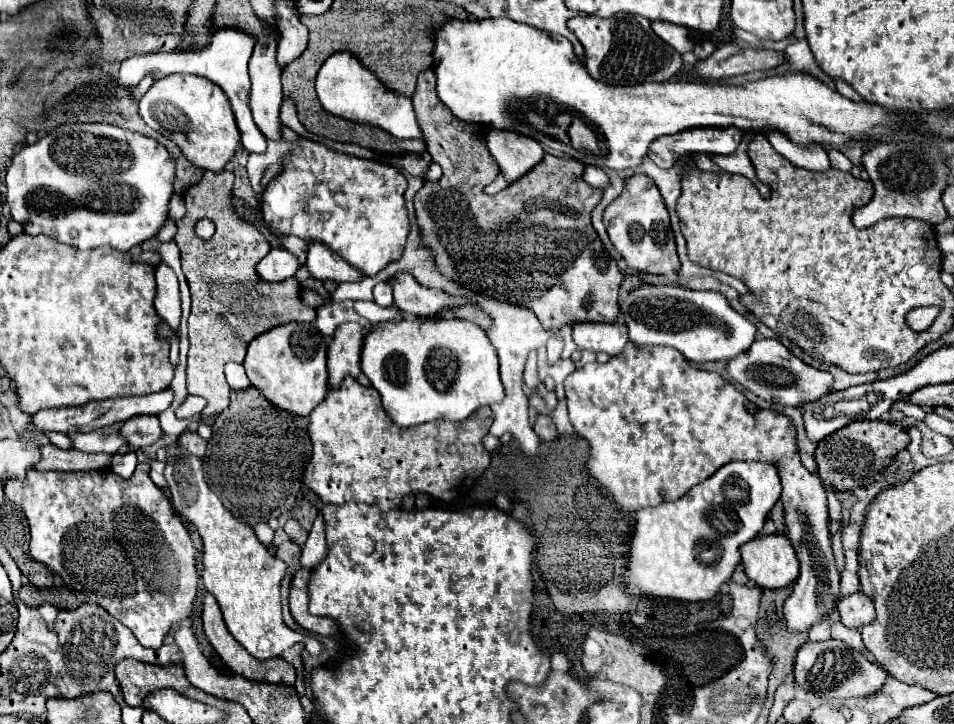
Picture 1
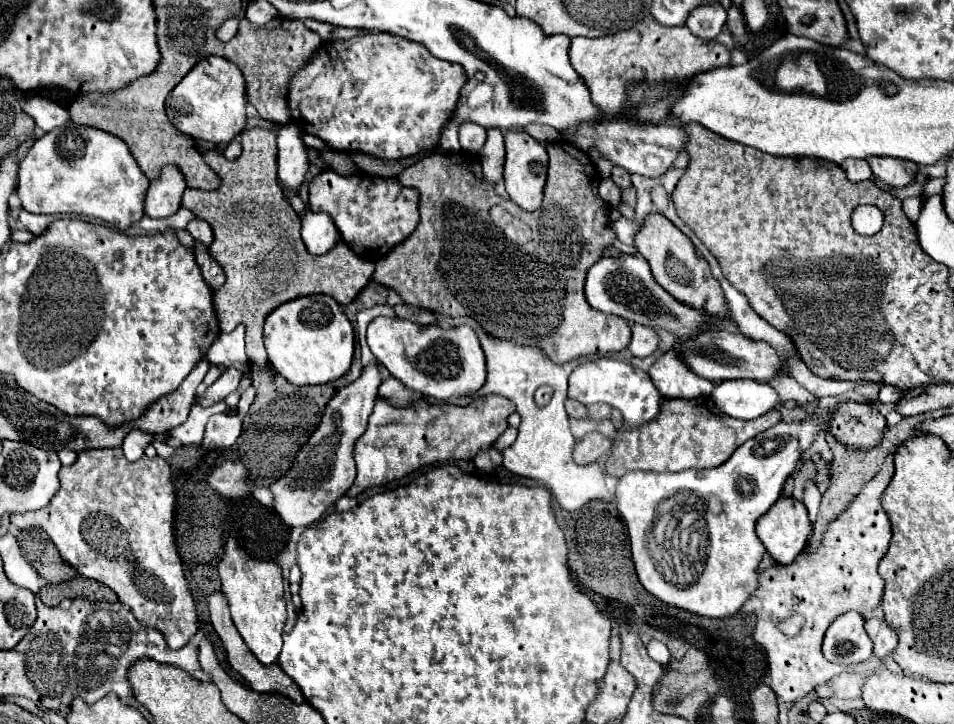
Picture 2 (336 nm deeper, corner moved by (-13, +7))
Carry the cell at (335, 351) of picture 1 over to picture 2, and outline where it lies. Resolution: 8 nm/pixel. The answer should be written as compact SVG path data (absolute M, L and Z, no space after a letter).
M370 363L362 369L360 377L354 383L342 387L328 401L320 427L300 449L292 469L270 485L270 491L274 495L274 509L286 525L308 527L316 523L322 517L322 513L326 513L328 507L332 507L354 483L356 477L356 465L352 457L354 443L368 425L368 417L378 397L380 383L382 383L380 371L376 363Z

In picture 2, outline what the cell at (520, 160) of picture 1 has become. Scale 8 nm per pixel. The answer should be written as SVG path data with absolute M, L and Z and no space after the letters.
M504 131L504 143L506 143L506 161L504 161L506 191L518 207L522 207L524 211L536 211L542 203L542 189L546 183L546 169L548 169L548 153L544 145L540 145L524 131Z

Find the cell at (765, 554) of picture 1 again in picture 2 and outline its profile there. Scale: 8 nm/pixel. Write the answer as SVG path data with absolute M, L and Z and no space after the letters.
M780 497L772 505L772 509L756 523L756 533L776 563L790 565L808 545L808 539L812 535L812 523L808 519L808 511L804 503L796 501L794 497Z

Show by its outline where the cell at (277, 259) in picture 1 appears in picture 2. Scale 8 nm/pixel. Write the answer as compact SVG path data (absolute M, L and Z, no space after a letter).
M326 213L304 215L302 219L302 241L312 255L324 255L338 243L338 229Z

